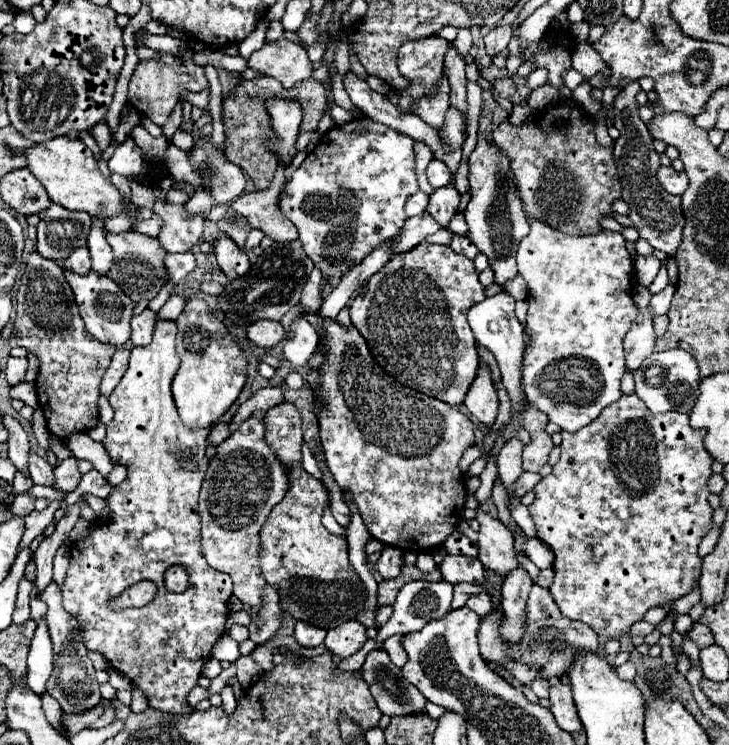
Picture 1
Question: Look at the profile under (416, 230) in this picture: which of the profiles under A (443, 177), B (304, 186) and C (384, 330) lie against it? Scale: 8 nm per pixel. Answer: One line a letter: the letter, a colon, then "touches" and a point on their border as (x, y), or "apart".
A: apart
B: touches (401, 229)
C: touches (410, 250)

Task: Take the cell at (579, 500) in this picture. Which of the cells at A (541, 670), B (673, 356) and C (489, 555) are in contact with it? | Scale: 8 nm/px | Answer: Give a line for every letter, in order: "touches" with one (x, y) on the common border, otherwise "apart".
A: touches (572, 619)
B: touches (660, 412)
C: apart

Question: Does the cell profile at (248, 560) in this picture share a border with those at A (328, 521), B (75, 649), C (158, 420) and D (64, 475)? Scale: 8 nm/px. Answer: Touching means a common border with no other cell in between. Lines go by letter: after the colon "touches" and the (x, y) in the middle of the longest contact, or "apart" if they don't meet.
A: apart
B: apart
C: touches (200, 534)
D: apart

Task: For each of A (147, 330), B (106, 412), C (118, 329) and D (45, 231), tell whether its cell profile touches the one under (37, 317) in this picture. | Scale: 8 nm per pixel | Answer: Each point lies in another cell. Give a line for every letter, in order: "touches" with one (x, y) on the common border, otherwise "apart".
A: apart
B: touches (97, 408)
C: touches (81, 315)
D: touches (46, 257)

